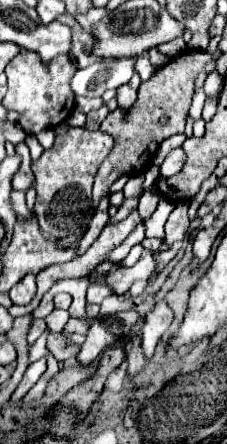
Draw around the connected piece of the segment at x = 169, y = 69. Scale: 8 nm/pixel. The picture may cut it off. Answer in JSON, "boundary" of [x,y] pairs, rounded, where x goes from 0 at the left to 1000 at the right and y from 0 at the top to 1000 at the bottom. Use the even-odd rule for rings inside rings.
{"boundary":[[[859,110],[806,115],[789,128],[753,133],[727,151],[692,155],[656,182],[621,187],[612,223],[559,255],[542,255],[533,245],[507,245],[463,264],[463,273],[445,277],[445,295],[507,313],[507,336],[445,367],[436,390],[419,399],[419,417],[410,417],[419,457],[436,457],[436,448],[480,435],[480,421],[533,394],[630,390],[648,381],[648,372],[665,367],[665,358],[683,354],[683,340],[718,313],[815,295],[815,259],[841,241],[859,173],[921,137],[930,137],[930,124],[912,115],[859,115]],[[709,259],[744,259],[736,282],[700,282]]]}

